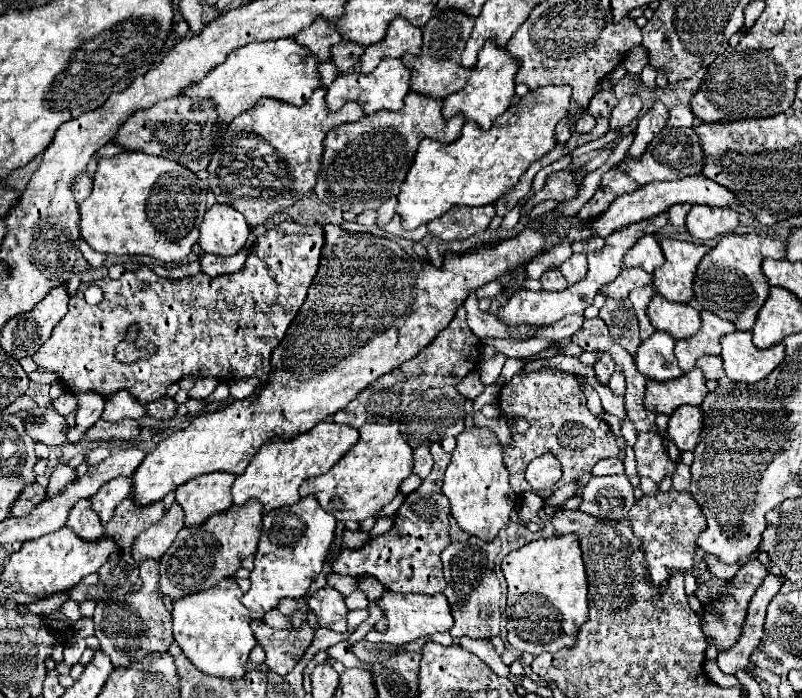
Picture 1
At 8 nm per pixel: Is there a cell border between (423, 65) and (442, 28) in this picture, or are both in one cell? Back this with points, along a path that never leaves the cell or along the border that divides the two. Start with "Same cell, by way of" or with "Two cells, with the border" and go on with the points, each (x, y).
Same cell, by way of (444, 49)

